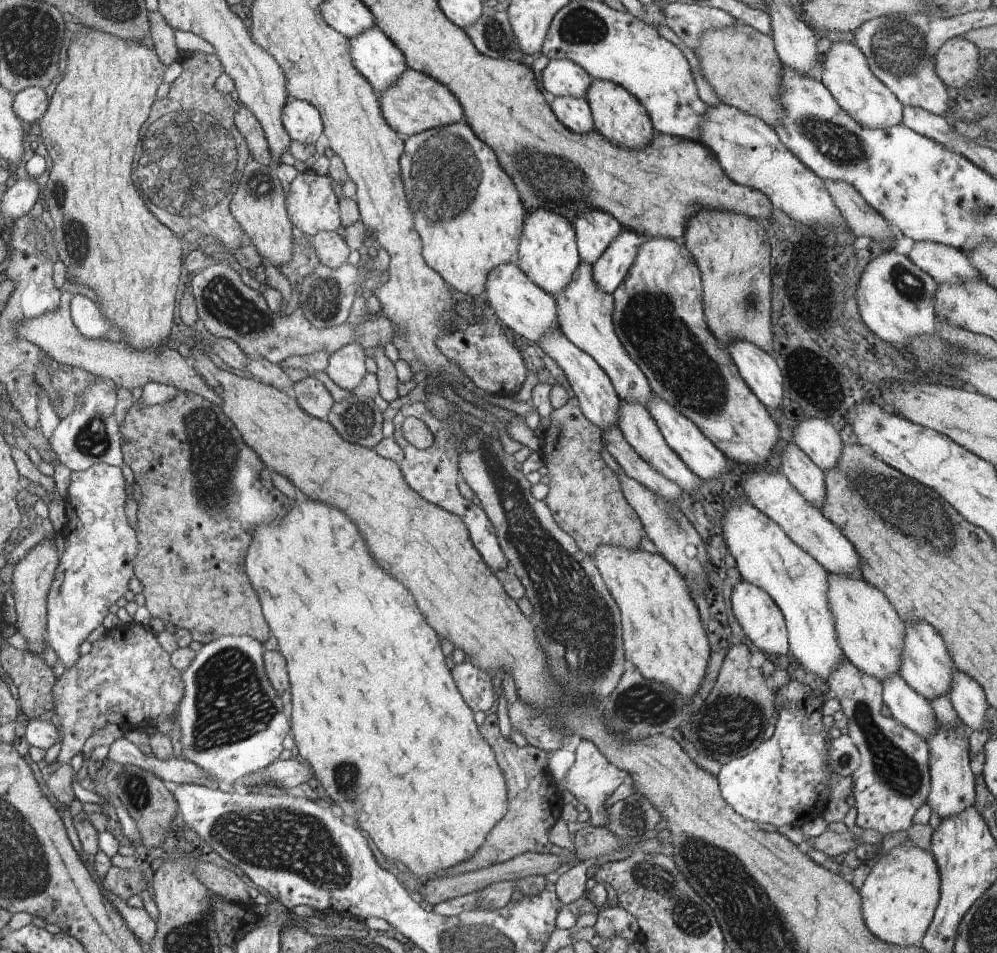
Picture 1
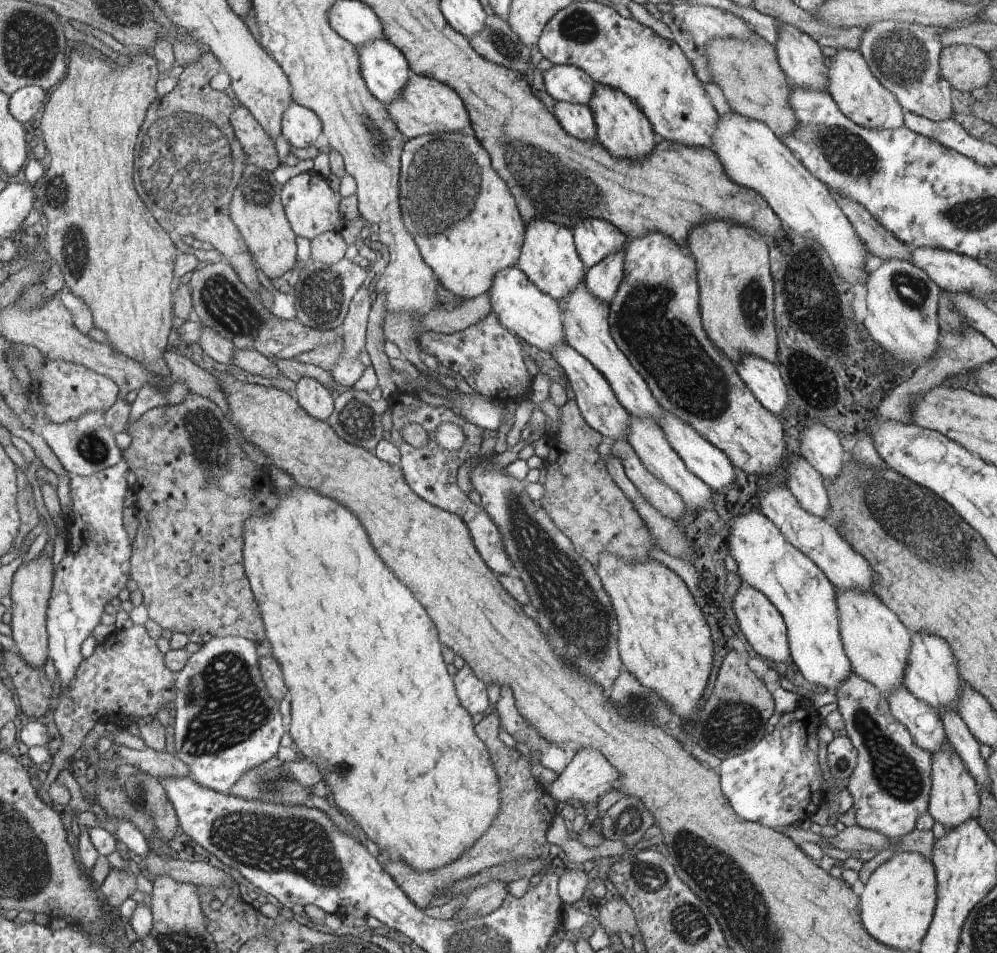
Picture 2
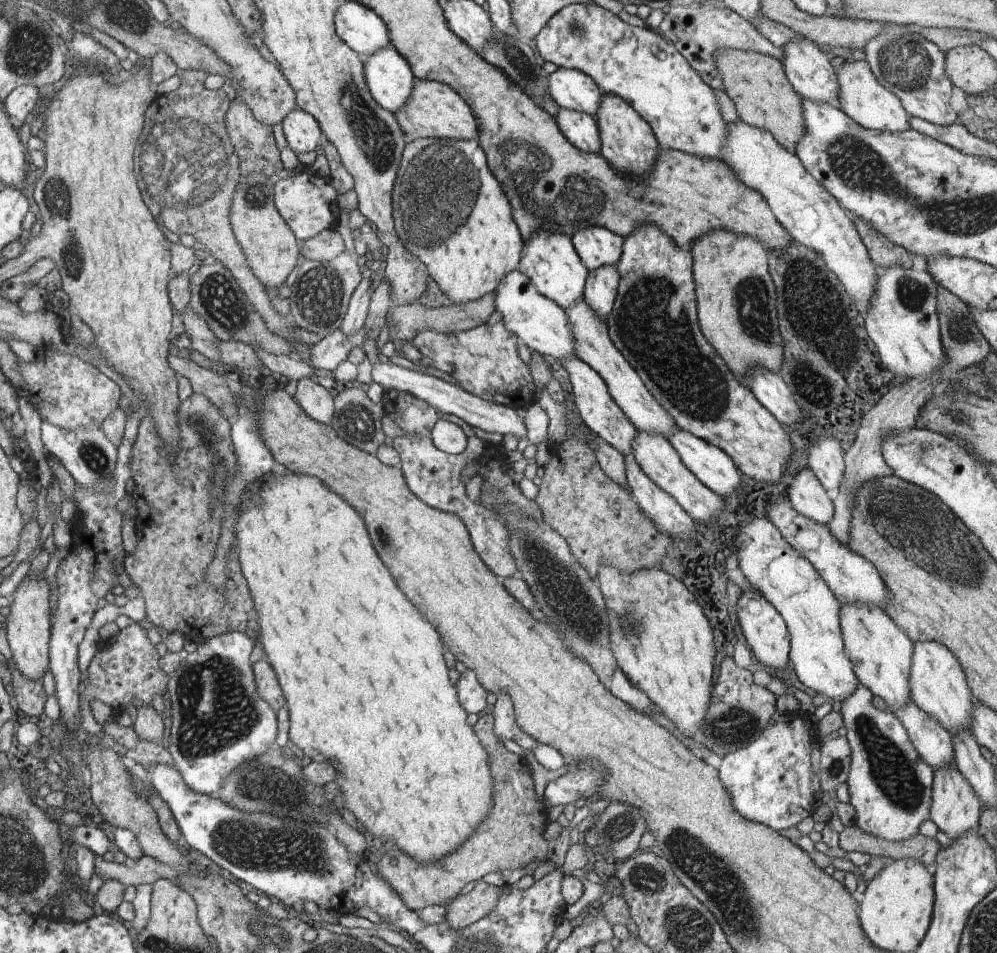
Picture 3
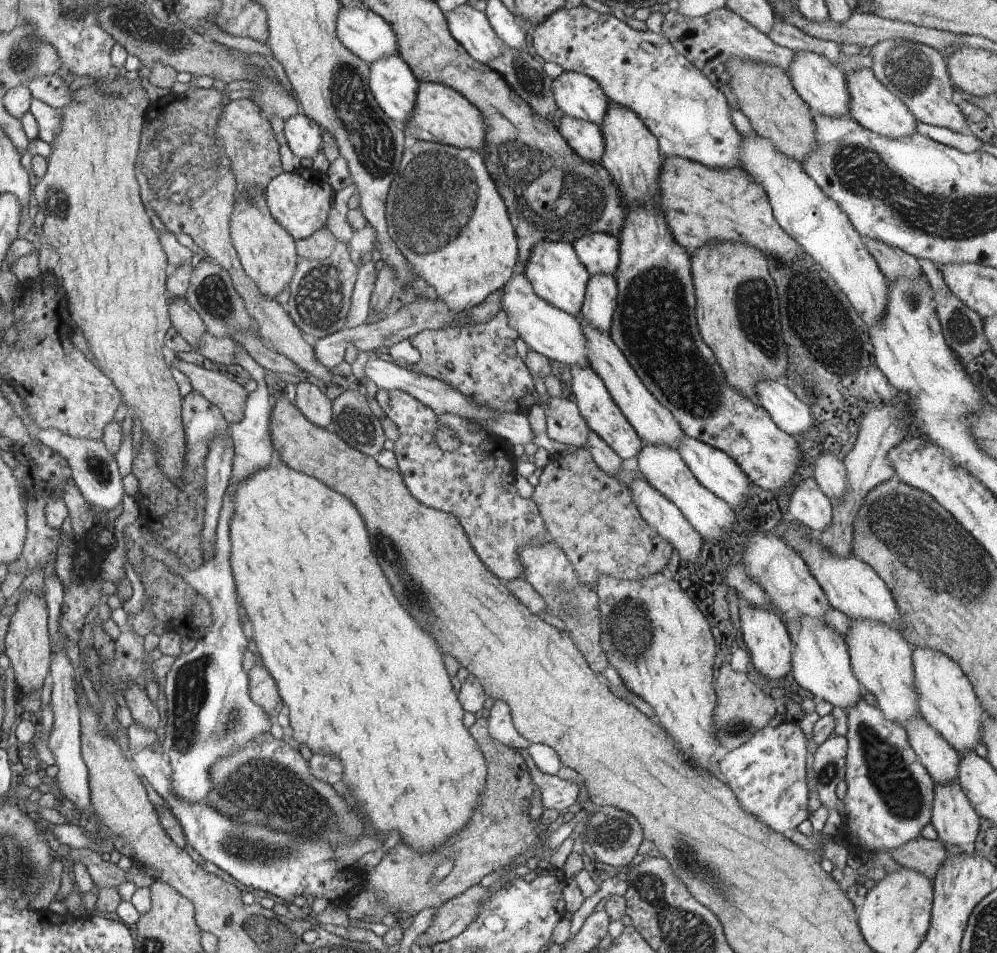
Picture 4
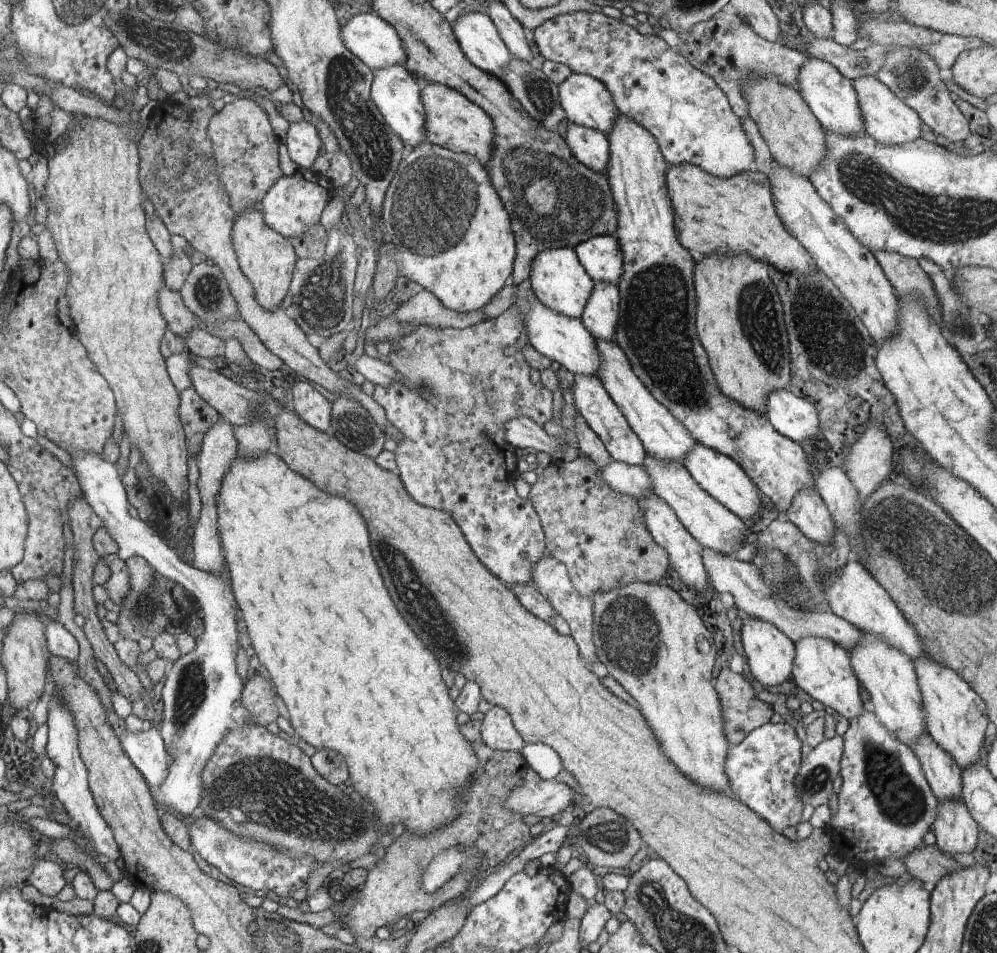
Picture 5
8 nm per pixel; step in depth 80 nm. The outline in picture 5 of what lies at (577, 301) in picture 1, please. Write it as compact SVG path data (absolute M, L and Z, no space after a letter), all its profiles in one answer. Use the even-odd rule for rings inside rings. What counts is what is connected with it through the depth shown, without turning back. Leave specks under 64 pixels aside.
M596 340L596 348L602 356L597 378L602 382L612 401L618 406L626 418L632 431L640 438L645 454L658 460L676 460L686 466L686 454L692 450L696 440L688 434L682 422L679 422L656 398L648 391L630 367L628 358L622 348L612 341Z

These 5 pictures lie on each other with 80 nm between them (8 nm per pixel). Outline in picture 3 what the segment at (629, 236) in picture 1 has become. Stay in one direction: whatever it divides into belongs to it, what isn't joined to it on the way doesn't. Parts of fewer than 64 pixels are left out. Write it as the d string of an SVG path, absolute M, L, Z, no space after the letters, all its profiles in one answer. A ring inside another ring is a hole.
M618 263L599 266L588 273L583 296L588 306L591 306L592 310L604 320L613 310L619 280Z

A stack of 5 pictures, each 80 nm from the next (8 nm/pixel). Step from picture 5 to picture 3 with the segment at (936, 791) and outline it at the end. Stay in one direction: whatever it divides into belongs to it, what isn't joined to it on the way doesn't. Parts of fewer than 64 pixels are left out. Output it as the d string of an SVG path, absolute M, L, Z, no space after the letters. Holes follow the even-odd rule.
M914 701L898 707L894 715L904 725L920 758L934 771L954 761L952 734Z

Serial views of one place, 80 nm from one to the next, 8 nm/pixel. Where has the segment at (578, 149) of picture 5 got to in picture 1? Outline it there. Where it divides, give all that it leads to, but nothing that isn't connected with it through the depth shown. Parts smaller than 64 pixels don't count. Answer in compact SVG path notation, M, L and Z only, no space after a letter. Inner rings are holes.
M555 97L551 109L555 111L559 121L576 134L586 134L595 130L591 108L586 98Z

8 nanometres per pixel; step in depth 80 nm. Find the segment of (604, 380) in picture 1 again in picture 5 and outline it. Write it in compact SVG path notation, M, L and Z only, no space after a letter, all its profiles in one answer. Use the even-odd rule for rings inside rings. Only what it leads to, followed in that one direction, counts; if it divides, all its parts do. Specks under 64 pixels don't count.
M576 374L573 392L569 399L574 402L577 411L580 412L588 427L602 440L606 452L612 456L614 461L630 466L643 466L642 462L644 462L646 454L640 438L632 431L626 418L612 401L597 376Z

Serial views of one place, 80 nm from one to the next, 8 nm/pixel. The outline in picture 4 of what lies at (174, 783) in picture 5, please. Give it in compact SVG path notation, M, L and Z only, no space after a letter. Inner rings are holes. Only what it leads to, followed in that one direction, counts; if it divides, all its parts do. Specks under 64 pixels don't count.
M41 429L38 434L39 442L44 449L67 460L71 468L71 480L75 482L85 500L98 508L100 512L107 512L122 502L124 487L119 466L116 466L115 456L107 449L103 439L87 439L84 437L73 437L56 429ZM230 481L223 496L213 557L205 560L199 569L189 569L180 563L175 555L164 549L155 536L138 520L124 529L125 543L139 544L145 554L162 561L167 566L167 570L172 569L176 574L180 574L190 587L203 594L211 603L212 626L197 641L197 646L192 652L182 654L175 660L163 682L167 702L163 750L172 767L170 790L188 804L196 804L204 800L211 792L215 784L211 780L211 771L220 758L230 756L254 738L270 734L270 726L274 722L267 711L251 698L251 692L248 692L248 686L251 684L248 684L248 674L242 668L242 658L246 648L249 647L238 620L237 588L229 563L231 557L229 524L235 512L233 495L237 492L236 488L240 483Z

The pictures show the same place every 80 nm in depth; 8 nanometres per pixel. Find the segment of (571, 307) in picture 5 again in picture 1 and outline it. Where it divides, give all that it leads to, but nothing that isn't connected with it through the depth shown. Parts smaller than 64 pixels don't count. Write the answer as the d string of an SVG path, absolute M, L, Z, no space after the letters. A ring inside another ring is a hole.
M540 207L528 211L524 238L520 238L520 254L516 256L516 264L524 274L556 298L574 276L580 261L572 219Z

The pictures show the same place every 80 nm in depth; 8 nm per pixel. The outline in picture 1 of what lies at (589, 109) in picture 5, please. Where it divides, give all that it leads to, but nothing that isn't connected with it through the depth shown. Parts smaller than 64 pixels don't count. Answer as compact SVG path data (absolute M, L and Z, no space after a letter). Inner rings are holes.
M569 58L550 59L542 72L542 86L556 97L585 98L593 78Z

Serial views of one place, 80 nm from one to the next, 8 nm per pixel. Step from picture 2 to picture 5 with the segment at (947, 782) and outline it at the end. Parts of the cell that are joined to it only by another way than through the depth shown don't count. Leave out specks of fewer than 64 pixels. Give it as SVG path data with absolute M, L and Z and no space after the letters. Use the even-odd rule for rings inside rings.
M944 800L937 804L934 834L936 846L947 861L956 854L973 852L978 844L980 828L970 816L963 800Z

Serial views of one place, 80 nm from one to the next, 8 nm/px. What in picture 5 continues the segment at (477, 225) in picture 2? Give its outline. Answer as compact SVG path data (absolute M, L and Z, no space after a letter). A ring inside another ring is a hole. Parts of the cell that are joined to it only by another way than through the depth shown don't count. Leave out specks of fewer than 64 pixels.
M427 141L411 148L400 162L391 186L388 186L381 213L385 237L394 242L399 252L397 273L404 282L417 283L432 292L446 308L454 312L481 310L497 299L512 274L512 262L518 251L508 212L486 167L470 154L456 154Z

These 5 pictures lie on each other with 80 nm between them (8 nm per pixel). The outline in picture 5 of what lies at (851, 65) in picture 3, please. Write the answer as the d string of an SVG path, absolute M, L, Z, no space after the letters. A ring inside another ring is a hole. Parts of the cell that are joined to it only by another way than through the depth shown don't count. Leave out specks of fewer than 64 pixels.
M862 76L853 81L854 90L858 94L860 112L864 118L865 133L872 136L878 144L896 146L908 143L921 136L923 123L918 114L907 103L904 103L896 94L892 93L880 80L873 76Z

